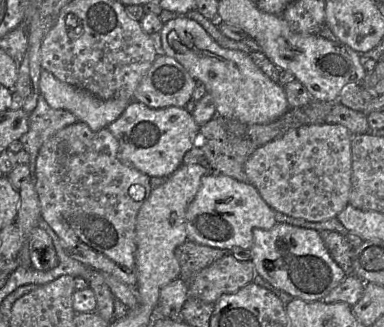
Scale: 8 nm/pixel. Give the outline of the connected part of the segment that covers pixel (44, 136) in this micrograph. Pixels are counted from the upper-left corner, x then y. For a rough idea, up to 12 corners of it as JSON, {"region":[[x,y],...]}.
{"region":[[40,94],[20,138],[29,154],[31,176],[43,144],[78,122],[51,108]]}

